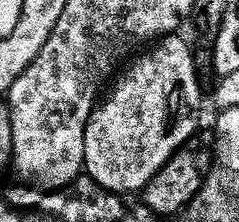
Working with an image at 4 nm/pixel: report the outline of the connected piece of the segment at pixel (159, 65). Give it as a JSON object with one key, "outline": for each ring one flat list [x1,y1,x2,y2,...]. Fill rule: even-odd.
{"outline":[[173,32,151,43,139,55,141,58,124,75,121,73,115,79,116,87,109,92,108,99,105,102,103,99,92,107,92,114,84,129,83,173,101,189,119,196,127,196,131,190,143,191,149,180,195,132,196,125,200,122,200,82,196,79,196,62,192,59,192,50,188,47,187,40,179,38,180,36]]}

